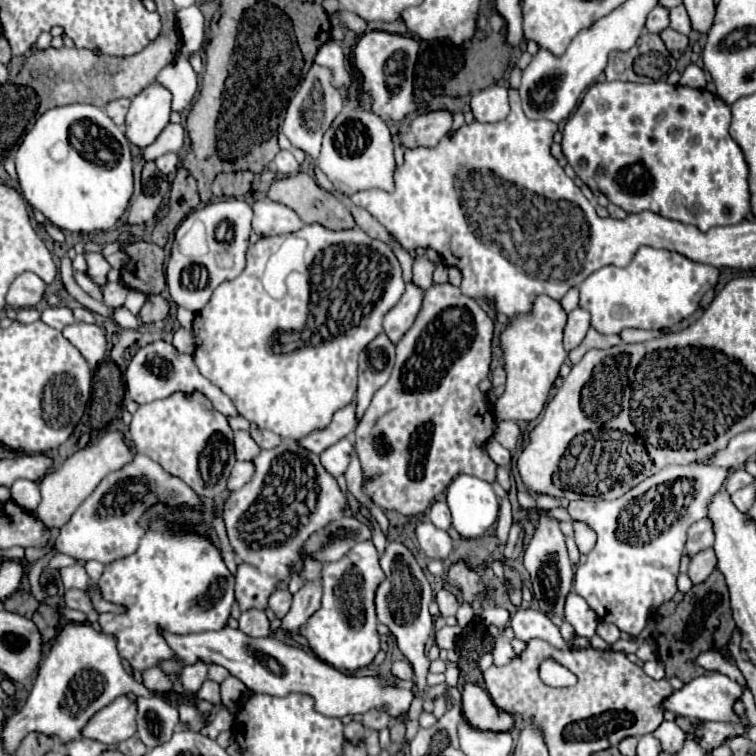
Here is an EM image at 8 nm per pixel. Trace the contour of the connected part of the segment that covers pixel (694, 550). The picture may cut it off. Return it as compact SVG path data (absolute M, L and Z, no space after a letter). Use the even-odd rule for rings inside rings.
M700 520L694 526L690 526L688 530L688 542L686 542L686 556L694 558L694 554L698 554L704 548L710 548L714 544L714 532L712 532L712 524L710 520Z

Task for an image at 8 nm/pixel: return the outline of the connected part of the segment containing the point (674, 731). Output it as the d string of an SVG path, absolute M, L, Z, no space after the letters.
M662 722L660 728L654 732L654 736L662 742L664 752L668 754L676 754L678 750L682 750L682 744L686 742L686 734L678 728L676 722Z

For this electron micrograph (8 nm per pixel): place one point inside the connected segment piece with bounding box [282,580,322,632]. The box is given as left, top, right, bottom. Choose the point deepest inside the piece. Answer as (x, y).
(306, 601)

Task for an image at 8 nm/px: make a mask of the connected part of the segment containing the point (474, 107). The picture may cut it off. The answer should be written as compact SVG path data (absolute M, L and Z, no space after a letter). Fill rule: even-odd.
M494 84L472 94L470 110L478 122L500 122L508 116L508 88Z

